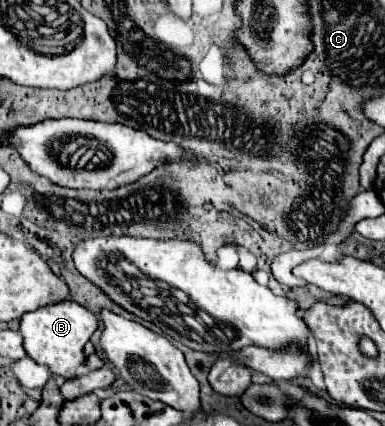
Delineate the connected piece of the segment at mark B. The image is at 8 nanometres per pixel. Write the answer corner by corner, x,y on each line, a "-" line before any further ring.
72,300
62,304
48,304
36,312
28,312
22,316
20,322
20,334
24,336
26,354
34,362
48,366
52,374
62,376
66,380
78,376
78,368
86,362
84,344
90,340
96,328
98,328
98,318
88,308

